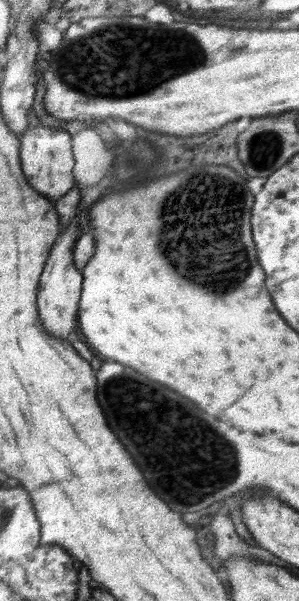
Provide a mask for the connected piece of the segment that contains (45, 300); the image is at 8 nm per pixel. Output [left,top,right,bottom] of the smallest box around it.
[37,224,84,341]

